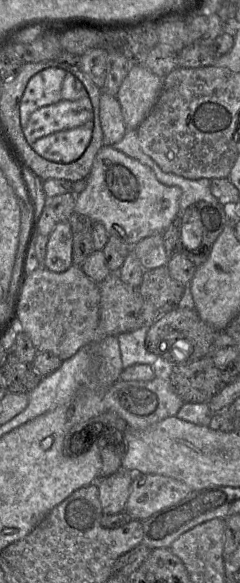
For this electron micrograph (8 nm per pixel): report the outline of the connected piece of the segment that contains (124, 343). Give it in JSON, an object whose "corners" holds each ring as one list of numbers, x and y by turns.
{"corners":[[144,326,131,332,117,335,123,369,134,364,152,365,158,355,151,353,145,346,145,339,150,326]]}

